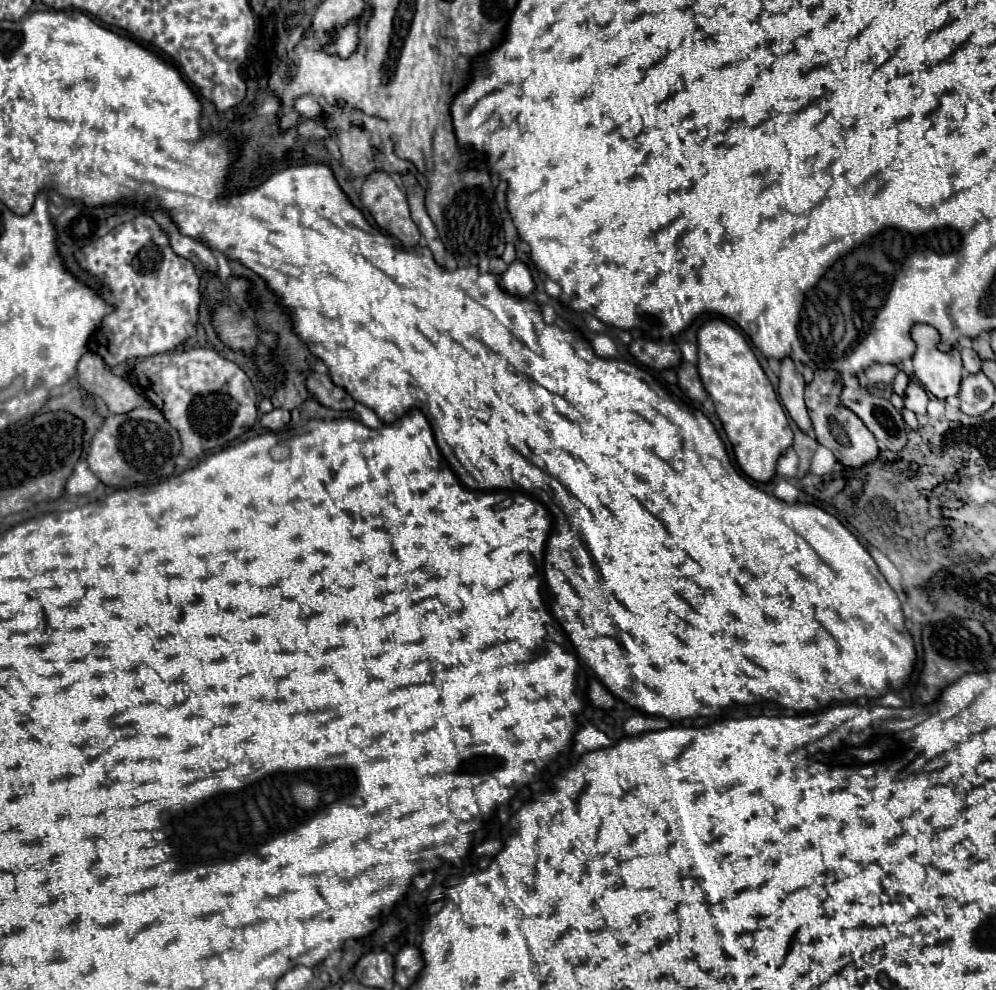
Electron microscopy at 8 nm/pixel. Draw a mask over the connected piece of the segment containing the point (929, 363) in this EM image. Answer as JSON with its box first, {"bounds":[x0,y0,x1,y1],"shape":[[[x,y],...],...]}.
{"bounds":[912,325,964,399],"shape":[[[914,325],[912,339],[916,341],[916,353],[912,357],[916,381],[938,399],[958,397],[964,377],[960,351],[942,353],[938,349],[938,331],[930,325]]]}

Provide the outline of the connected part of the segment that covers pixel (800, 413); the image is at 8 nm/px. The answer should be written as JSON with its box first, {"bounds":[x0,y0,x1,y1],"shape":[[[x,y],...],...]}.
{"bounds":[780,359,812,433],"shape":[[[792,359],[782,361],[782,373],[780,373],[780,399],[794,423],[800,427],[800,431],[810,433],[812,421],[808,417],[808,409],[804,403],[804,379],[800,371],[796,369],[796,363]]]}

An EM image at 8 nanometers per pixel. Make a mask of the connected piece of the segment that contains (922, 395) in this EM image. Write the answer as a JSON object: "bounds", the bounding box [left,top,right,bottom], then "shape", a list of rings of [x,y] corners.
{"bounds":[904,381,928,415],"shape":[[[910,381],[908,389],[906,389],[906,395],[904,395],[904,407],[914,411],[916,415],[926,415],[926,407],[928,407],[928,395],[926,391],[916,383],[916,381]]]}

